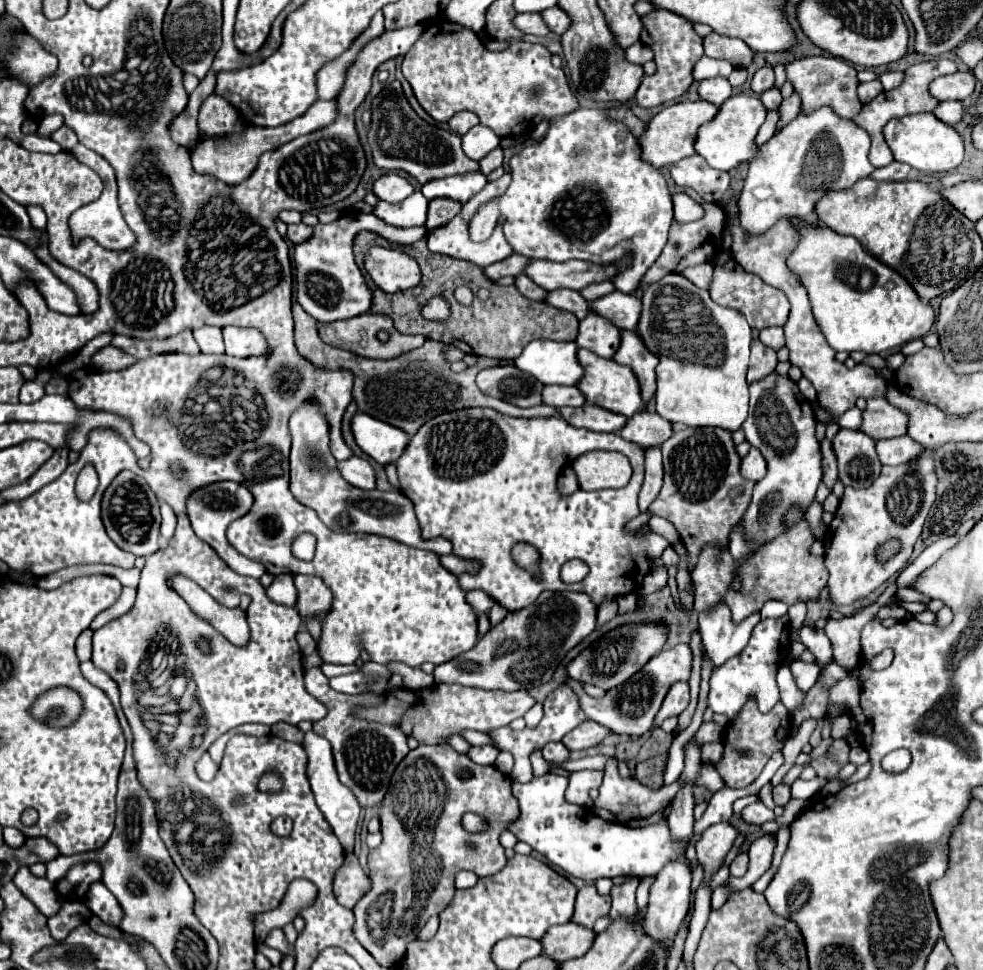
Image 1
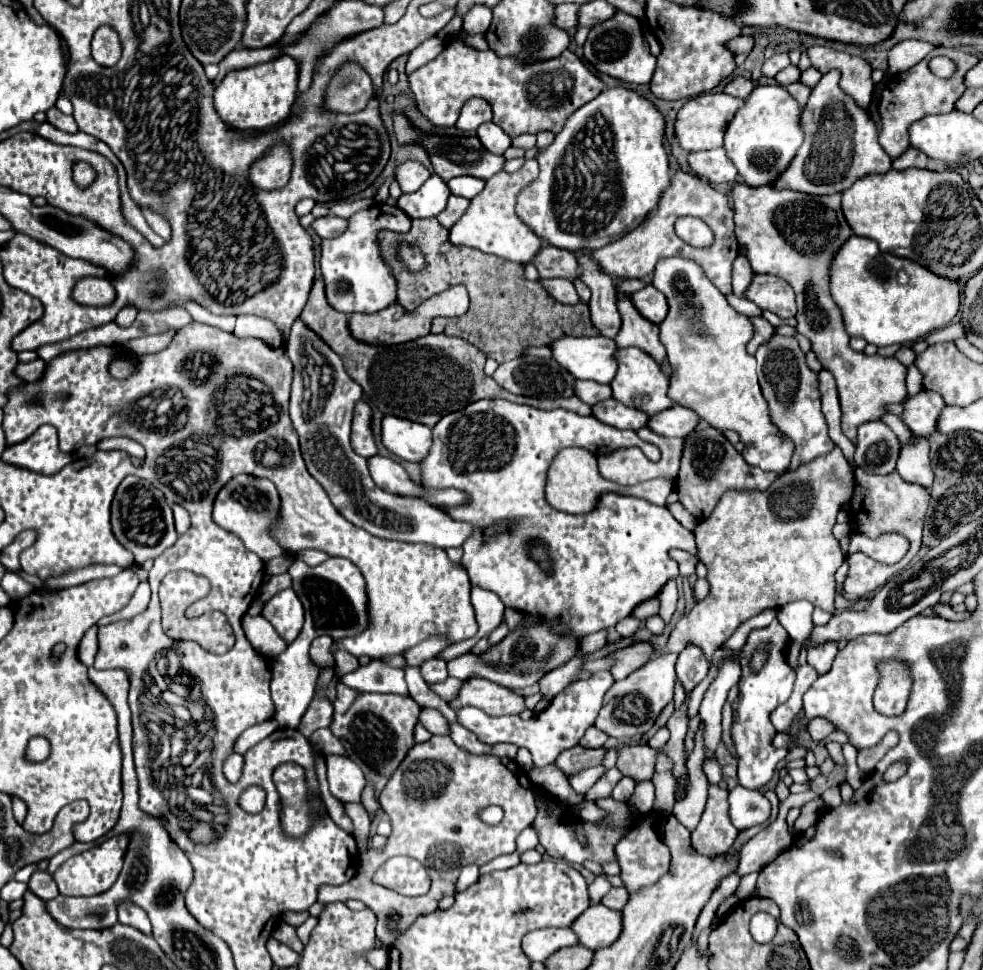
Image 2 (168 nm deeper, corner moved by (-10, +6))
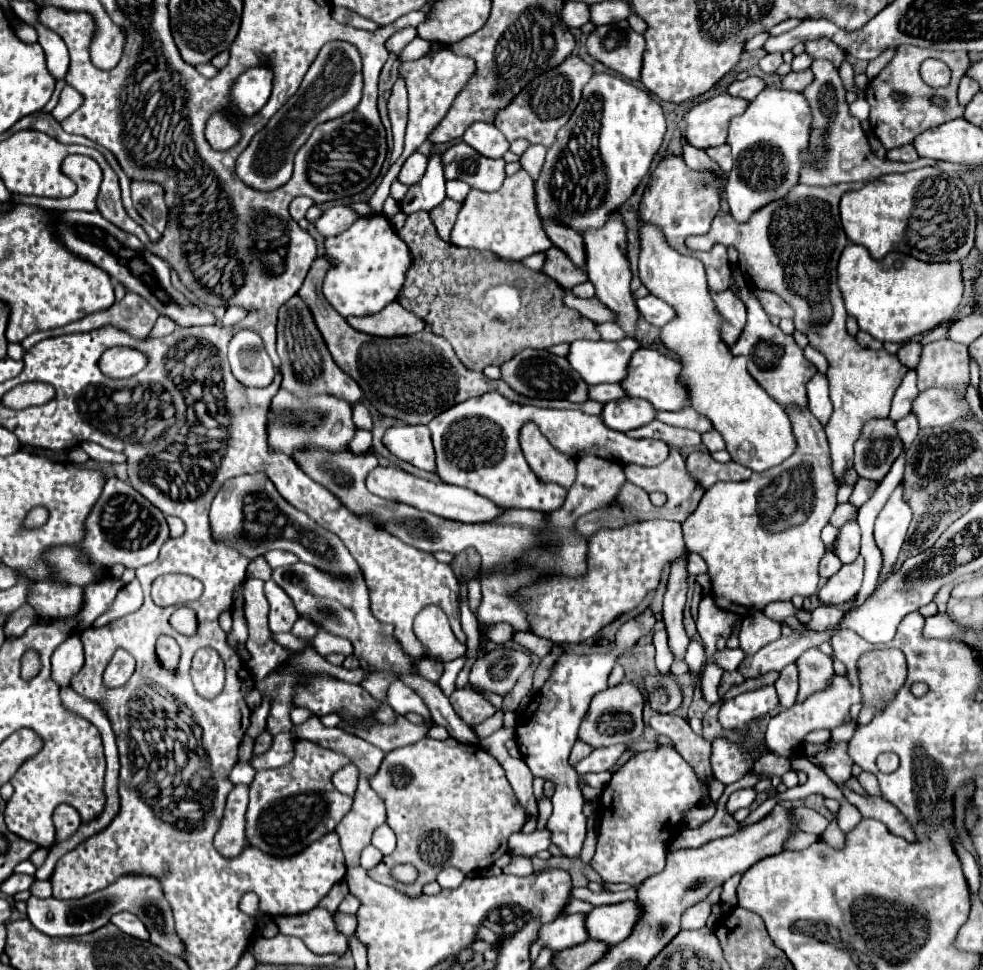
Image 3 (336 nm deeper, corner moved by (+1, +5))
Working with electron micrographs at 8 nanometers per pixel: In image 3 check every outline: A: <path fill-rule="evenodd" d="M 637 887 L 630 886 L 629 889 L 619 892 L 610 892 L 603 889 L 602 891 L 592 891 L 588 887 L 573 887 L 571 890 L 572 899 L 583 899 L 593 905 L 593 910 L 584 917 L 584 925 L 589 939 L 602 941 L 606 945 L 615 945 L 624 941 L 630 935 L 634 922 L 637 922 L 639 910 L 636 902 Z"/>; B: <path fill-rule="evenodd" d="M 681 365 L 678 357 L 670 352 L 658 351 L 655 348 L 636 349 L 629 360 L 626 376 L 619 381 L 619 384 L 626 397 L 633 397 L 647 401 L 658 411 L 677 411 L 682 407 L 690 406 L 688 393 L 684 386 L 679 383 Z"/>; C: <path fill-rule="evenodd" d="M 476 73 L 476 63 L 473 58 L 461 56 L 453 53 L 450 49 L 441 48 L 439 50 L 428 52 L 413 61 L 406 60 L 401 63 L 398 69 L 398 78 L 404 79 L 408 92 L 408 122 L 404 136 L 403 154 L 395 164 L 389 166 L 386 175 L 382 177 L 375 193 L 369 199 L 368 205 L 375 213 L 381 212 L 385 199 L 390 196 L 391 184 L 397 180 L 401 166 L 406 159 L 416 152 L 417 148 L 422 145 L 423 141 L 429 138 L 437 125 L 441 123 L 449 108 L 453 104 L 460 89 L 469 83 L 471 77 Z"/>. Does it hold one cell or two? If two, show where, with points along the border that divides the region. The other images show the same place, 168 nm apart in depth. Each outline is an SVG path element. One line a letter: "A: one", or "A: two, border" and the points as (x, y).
A: two, border (635, 900), (623, 900), (614, 904), (602, 904), (594, 907)
B: one
C: one

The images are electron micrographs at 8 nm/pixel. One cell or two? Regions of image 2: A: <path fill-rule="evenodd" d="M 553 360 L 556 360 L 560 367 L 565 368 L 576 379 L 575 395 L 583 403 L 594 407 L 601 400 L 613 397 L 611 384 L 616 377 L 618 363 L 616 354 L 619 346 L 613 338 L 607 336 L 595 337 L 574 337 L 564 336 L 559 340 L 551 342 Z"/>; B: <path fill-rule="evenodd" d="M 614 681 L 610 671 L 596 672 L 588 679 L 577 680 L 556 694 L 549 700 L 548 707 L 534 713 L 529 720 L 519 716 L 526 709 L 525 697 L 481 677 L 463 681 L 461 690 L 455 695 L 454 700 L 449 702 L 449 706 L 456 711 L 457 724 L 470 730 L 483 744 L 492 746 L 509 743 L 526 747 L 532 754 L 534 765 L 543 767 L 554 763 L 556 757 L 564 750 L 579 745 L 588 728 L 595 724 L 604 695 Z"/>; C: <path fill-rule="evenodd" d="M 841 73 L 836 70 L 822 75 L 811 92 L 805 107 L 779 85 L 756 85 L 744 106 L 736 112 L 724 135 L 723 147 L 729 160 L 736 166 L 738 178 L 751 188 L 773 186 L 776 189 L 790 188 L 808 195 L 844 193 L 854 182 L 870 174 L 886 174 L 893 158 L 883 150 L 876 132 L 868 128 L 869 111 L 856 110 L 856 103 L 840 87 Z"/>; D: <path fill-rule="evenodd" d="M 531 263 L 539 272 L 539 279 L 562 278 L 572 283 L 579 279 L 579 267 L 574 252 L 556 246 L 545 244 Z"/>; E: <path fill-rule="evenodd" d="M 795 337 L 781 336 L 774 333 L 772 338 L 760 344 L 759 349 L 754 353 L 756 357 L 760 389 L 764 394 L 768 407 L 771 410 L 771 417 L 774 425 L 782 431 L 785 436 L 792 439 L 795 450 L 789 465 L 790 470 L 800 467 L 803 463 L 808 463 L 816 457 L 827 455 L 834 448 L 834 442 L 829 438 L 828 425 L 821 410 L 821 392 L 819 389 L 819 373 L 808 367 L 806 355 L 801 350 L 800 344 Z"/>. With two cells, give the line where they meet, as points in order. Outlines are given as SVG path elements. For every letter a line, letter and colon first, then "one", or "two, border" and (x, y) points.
A: two, border (577, 379), (592, 379), (608, 384)
B: two, border (456, 711), (463, 706), (474, 706), (493, 716), (518, 715)
C: two, border (803, 107), (800, 115), (803, 134), (802, 143), (787, 167), (771, 185)
D: one
E: one

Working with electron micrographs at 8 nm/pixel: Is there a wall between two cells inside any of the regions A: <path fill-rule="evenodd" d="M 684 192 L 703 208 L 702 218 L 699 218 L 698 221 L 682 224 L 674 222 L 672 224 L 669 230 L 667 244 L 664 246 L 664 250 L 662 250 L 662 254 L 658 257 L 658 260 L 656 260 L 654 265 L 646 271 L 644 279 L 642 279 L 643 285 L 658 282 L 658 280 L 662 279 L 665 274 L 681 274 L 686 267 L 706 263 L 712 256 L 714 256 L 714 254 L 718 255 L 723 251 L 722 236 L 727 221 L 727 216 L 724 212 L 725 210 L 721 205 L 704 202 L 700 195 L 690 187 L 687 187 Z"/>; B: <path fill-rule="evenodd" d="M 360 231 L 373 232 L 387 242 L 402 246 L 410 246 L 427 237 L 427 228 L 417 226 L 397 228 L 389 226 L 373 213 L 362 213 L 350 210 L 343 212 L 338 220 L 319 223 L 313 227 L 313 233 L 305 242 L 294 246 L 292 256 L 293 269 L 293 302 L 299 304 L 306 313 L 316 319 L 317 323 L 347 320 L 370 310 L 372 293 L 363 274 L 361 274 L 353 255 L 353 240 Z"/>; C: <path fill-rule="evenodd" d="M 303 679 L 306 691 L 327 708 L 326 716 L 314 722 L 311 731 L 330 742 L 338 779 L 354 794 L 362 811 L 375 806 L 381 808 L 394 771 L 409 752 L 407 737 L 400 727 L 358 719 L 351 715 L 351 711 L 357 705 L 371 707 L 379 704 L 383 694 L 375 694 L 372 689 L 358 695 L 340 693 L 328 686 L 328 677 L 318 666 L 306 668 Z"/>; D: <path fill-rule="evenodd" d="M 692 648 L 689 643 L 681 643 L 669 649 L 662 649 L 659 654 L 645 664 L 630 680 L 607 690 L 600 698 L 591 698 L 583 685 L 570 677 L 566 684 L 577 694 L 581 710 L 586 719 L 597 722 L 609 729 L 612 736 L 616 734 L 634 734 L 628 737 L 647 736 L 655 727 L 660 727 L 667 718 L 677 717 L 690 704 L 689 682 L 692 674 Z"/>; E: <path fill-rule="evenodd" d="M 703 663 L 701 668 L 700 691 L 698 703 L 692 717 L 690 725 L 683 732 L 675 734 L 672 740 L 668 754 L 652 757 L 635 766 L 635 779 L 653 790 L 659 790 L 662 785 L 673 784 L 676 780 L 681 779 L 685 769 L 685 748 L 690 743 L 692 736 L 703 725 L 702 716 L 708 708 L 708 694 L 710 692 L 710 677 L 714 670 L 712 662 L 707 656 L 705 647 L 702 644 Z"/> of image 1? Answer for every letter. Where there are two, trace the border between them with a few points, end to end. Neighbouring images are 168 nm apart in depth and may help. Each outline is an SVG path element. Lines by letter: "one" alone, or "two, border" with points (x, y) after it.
A: one
B: one
C: one
D: two, border (686, 683), (684, 681), (677, 681), (667, 691), (653, 718), (652, 725), (654, 727)
E: two, border (667, 755), (661, 772), (663, 784)

